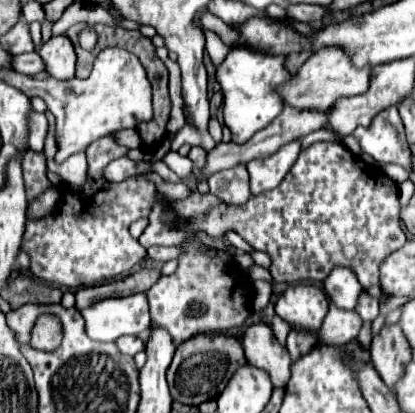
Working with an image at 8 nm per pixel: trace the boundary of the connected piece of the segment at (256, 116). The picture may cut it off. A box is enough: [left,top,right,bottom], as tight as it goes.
[217,45,289,145]

